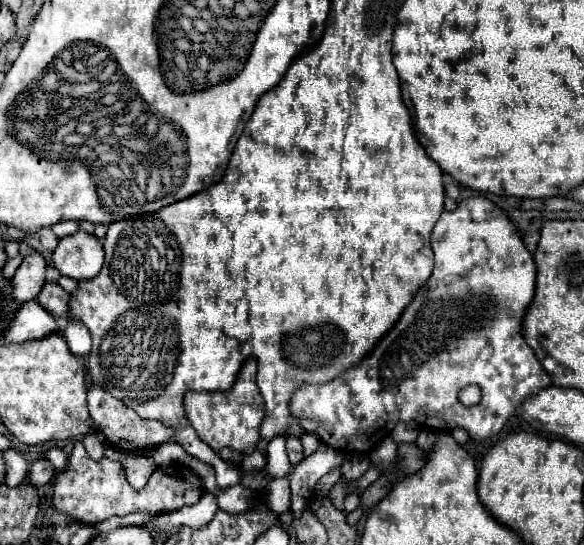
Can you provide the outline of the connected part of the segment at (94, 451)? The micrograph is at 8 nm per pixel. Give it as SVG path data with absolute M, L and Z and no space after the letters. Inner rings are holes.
M91 432L91 434L87 434L85 438L83 438L83 444L85 444L85 448L87 448L87 454L89 454L89 458L93 458L93 460L99 460L99 458L103 458L105 456L105 450L107 450L107 442L97 434L97 432Z

